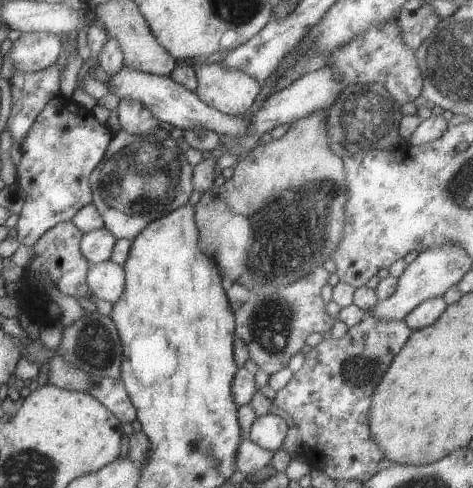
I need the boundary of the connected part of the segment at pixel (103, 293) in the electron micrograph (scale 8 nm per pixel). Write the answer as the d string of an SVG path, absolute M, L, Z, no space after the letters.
M110 259L104 263L92 264L88 280L93 296L112 305L123 294L125 272L122 266L115 264Z

